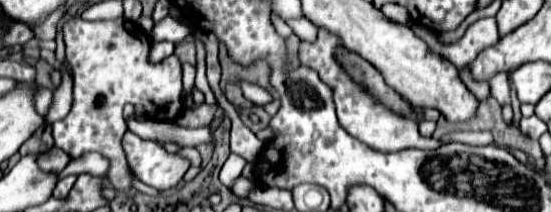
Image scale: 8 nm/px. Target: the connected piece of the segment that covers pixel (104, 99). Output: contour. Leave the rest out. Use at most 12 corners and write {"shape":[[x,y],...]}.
{"shape":[[126,18],[64,24],[74,102],[54,146],[132,190],[124,104],[184,108],[172,54]]}

